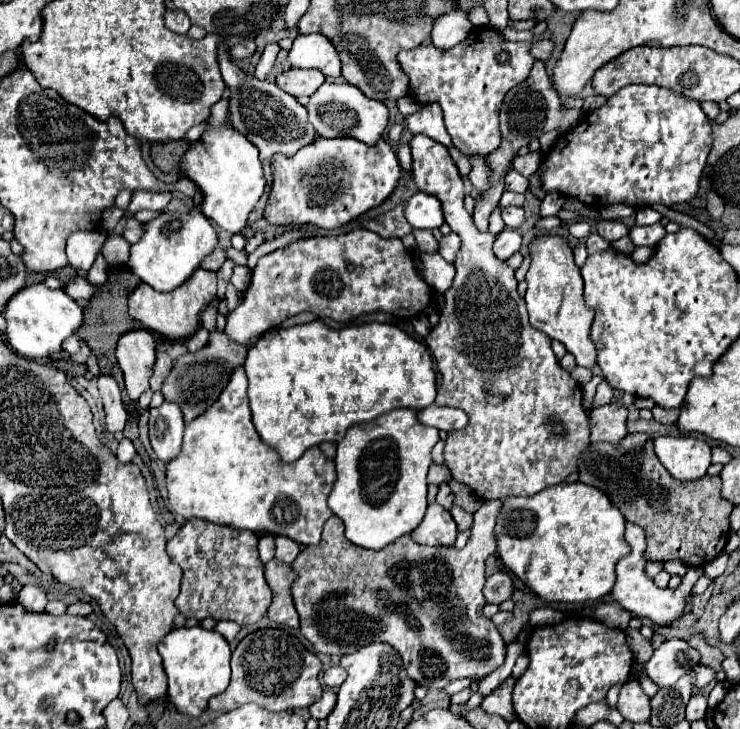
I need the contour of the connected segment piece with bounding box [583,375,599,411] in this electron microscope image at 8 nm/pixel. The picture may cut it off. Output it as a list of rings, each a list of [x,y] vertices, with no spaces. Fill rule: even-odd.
[[[595,375],[589,383],[583,385],[583,407],[589,411],[593,407],[593,395],[595,395],[595,387],[599,383],[599,377]]]

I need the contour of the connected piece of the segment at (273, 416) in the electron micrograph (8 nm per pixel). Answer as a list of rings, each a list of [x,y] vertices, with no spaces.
[[[311,321],[289,329],[267,331],[247,351],[243,367],[249,381],[247,395],[257,433],[285,463],[299,459],[309,447],[323,441],[341,441],[353,423],[371,421],[377,415],[401,407],[421,411],[429,407],[437,395],[433,361],[427,347],[399,327],[377,321],[343,329],[331,329],[323,321]]]

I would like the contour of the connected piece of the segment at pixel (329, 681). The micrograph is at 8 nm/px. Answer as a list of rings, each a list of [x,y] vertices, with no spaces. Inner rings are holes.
[[[335,665],[335,667],[329,667],[329,669],[325,671],[323,681],[325,681],[325,685],[327,685],[327,687],[337,689],[337,687],[345,681],[345,677],[347,677],[347,671],[345,671],[341,665]]]

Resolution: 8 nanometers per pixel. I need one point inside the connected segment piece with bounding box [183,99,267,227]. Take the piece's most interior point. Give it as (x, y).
(225, 166)

